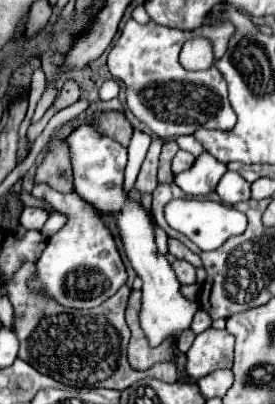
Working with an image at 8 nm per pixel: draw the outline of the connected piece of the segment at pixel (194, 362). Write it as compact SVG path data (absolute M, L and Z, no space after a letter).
M206 329L204 333L196 335L192 347L186 353L186 373L192 379L200 379L216 369L230 369L232 367L232 351L234 351L234 337L222 329Z

